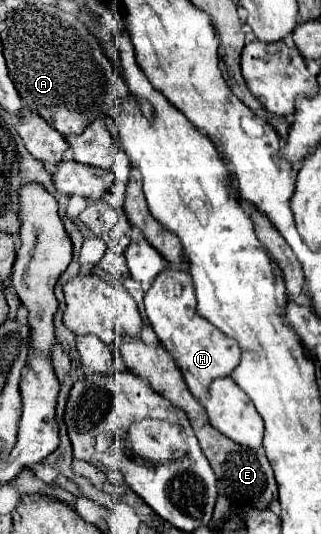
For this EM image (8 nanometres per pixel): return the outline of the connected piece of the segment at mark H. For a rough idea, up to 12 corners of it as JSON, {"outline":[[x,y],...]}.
{"outline":[[182,267],[144,295],[146,317],[190,393],[240,363],[240,347],[196,313]]}

